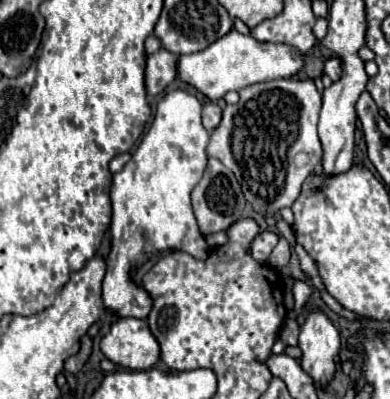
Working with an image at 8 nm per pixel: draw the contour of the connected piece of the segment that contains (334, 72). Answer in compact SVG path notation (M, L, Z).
M335 57L325 61L325 73L331 77L331 81L339 81L341 79L341 61Z

